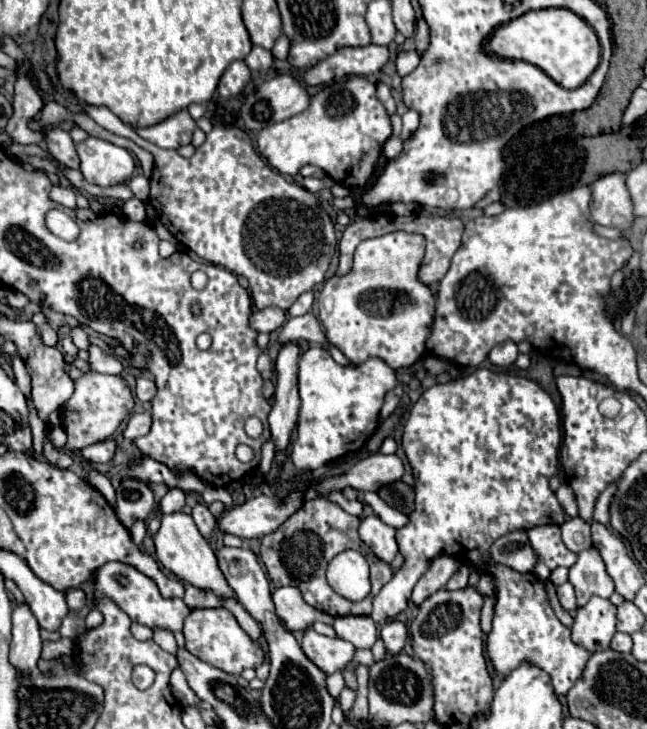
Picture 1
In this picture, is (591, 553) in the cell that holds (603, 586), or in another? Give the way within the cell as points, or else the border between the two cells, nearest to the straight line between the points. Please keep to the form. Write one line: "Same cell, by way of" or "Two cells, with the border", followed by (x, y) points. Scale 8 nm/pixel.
Same cell, by way of (600, 570)

